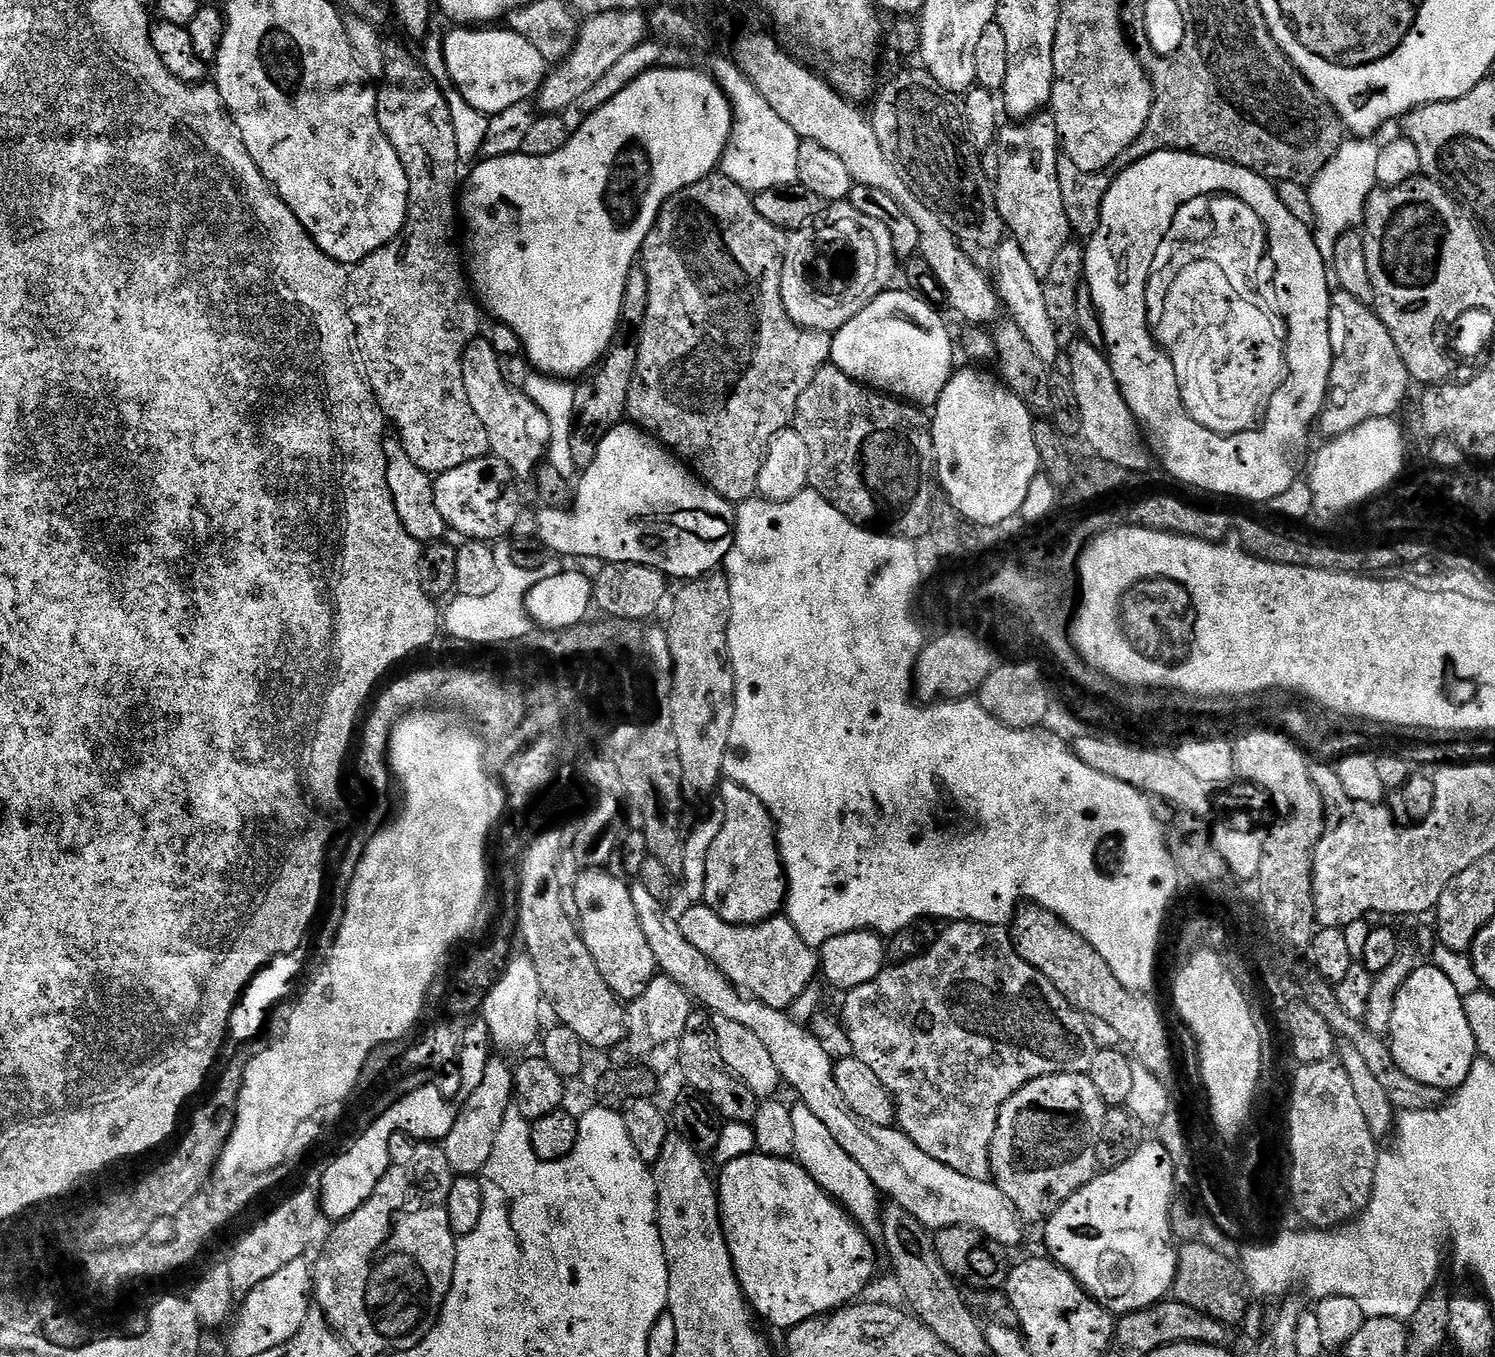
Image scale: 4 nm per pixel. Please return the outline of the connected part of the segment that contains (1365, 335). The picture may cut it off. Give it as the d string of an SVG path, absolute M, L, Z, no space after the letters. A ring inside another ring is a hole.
M1333 291L1330 306L1330 350L1332 369L1328 396L1320 413L1318 432L1324 438L1335 438L1378 418L1392 418L1408 396L1410 377L1390 330L1369 305L1358 302L1352 294Z

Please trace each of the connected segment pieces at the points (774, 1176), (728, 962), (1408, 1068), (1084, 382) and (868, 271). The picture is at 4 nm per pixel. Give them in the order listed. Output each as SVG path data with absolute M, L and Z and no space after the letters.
M760 1151L750 1153L742 1158L734 1158L734 1162L723 1165L719 1169L720 1180L718 1176L718 1195L720 1198L720 1223L724 1225L724 1237L730 1250L732 1259L732 1268L736 1271L736 1277L740 1283L740 1289L744 1291L744 1298L748 1301L753 1313L764 1320L769 1320L776 1328L791 1330L796 1328L802 1322L813 1320L816 1316L829 1315L853 1302L859 1301L860 1296L868 1288L868 1283L876 1276L876 1252L872 1249L873 1242L867 1232L856 1224L848 1215L847 1209L840 1203L836 1203L829 1196L828 1192L822 1188L807 1173L807 1170L795 1159L764 1156Z
M703 902L693 903L692 908L685 910L678 916L678 923L686 942L694 946L707 958L711 964L715 964L731 984L736 985L739 991L749 995L753 1000L760 1000L766 1006L781 1010L791 1009L792 1004L806 989L813 987L815 976L818 976L818 952L810 947L798 934L798 930L788 921L787 915L774 916L770 920L763 920L761 924L746 924L737 926L728 924L714 910L710 910Z
M1425 963L1423 966L1417 966L1410 974L1410 978L1406 978L1406 986L1402 986L1402 990L1398 990L1398 998L1394 1002L1394 1014L1392 1021L1388 1027L1387 1039L1390 1041L1392 1056L1394 1061L1406 1075L1416 1079L1418 1082L1425 1083L1426 1086L1440 1087L1445 1090L1455 1090L1461 1088L1466 1082L1466 1078L1470 1074L1472 1064L1478 1058L1476 1051L1476 1043L1474 1042L1474 1034L1470 1034L1470 1022L1466 1022L1466 1010L1464 1009L1464 997L1458 994L1458 990L1450 982L1450 978L1446 978L1446 974L1442 974L1442 970L1438 970L1432 963Z
M1080 338L1072 345L1066 360L1067 357L1066 372L1071 377L1078 414L1081 415L1082 440L1085 440L1092 447L1091 451L1103 458L1107 464L1122 466L1122 470L1131 474L1146 471L1154 464L1153 453L1126 398L1122 398L1122 390L1114 378L1114 370L1107 355Z
M836 202L825 211L822 219L813 224L811 228L803 228L788 236L788 249L784 255L784 265L782 266L782 302L786 306L786 314L800 328L809 328L815 332L826 332L834 334L842 326L846 326L846 322L850 322L850 318L854 318L861 310L869 304L874 298L878 298L886 291L889 291L892 275L896 272L896 264L898 265L898 257L896 247L892 245L890 238L890 230L886 230L886 226L881 220L874 218L866 218L866 214L862 214L862 210L854 210L854 206L847 202Z

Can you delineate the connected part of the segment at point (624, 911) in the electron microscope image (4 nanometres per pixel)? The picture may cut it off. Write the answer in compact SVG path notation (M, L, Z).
M584 870L576 880L574 912L586 950L590 950L602 978L606 978L606 986L610 986L621 1001L631 1002L639 998L658 969L654 950L650 950L650 942L646 942L646 934L642 934L634 910L631 887L611 876L608 870Z

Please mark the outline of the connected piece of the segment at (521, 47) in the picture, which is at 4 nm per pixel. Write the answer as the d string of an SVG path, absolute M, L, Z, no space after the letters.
M456 26L453 29L444 38L446 70L450 70L454 86L474 110L492 117L516 103L531 101L540 91L550 65L526 38L500 26Z

